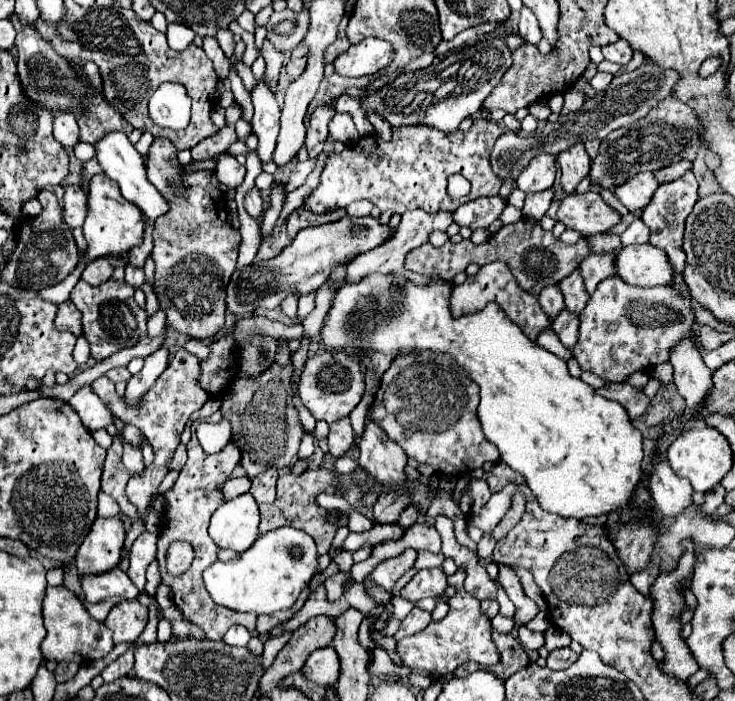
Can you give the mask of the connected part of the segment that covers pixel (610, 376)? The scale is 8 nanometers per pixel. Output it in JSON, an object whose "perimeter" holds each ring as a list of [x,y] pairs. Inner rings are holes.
{"perimeter":[[[617,276],[599,282],[579,320],[579,342],[573,354],[583,370],[591,370],[607,382],[623,382],[631,372],[665,362],[677,340],[691,336],[695,330],[689,296],[675,294],[669,286],[631,286]]]}

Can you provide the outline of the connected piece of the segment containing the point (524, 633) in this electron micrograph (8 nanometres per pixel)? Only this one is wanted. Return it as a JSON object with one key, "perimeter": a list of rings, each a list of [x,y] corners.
{"perimeter":[[[519,626],[517,640],[525,650],[537,650],[539,646],[543,646],[543,634],[541,632],[531,632],[527,626]]]}

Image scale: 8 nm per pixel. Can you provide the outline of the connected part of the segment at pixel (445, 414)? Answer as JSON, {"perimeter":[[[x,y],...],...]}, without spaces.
{"perimeter":[[[415,352],[391,362],[367,418],[379,424],[419,464],[431,464],[435,472],[445,476],[461,476],[483,466],[487,460],[499,460],[499,450],[481,432],[477,404],[477,384],[453,358],[435,352]]]}

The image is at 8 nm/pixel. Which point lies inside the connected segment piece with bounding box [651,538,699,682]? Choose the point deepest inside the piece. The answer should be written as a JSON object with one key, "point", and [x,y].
{"point":[667,593]}

